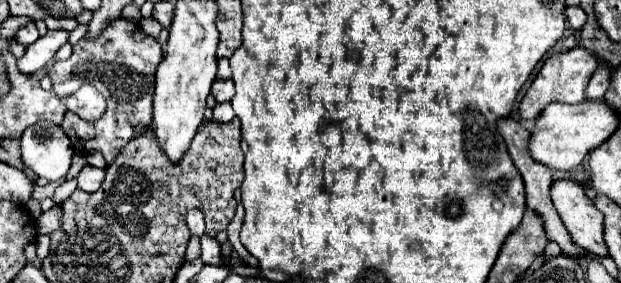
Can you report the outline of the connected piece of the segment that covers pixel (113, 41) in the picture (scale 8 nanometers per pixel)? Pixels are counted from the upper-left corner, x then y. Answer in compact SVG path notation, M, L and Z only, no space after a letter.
M118 18L104 30L104 34L96 42L84 38L74 46L68 60L52 64L48 76L52 80L52 90L60 98L68 98L82 86L82 82L90 82L104 94L108 102L104 116L92 124L82 122L76 114L64 116L62 130L72 140L76 152L98 150L104 156L106 164L112 164L122 148L152 124L152 88L154 72L160 60L160 44L152 36L144 34L136 22Z

